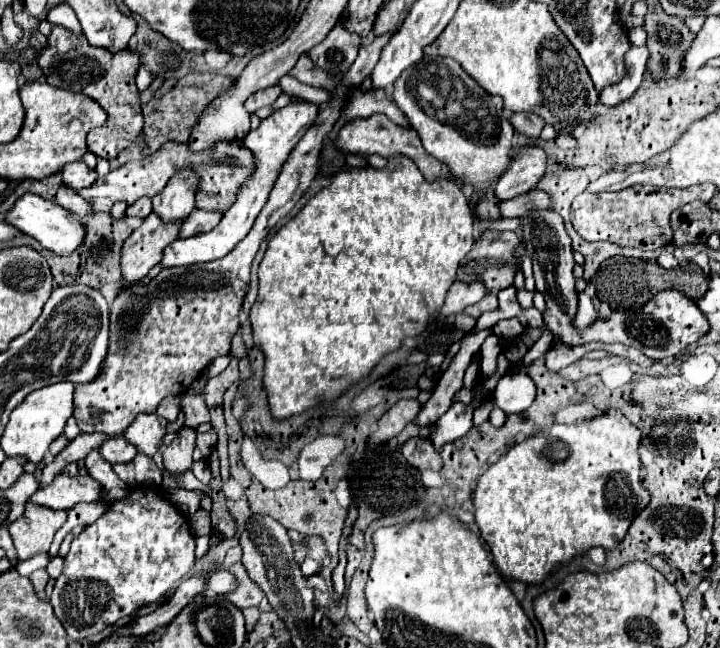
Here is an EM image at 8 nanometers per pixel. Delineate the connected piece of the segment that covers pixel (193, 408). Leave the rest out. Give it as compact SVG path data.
M186 395L182 399L182 413L186 415L184 423L188 427L198 427L200 423L208 423L210 421L208 407L204 405L204 399L200 395Z

